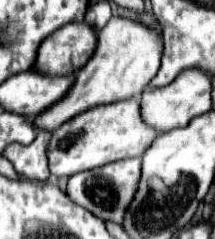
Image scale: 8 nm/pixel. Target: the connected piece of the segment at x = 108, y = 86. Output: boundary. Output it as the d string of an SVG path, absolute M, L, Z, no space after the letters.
M113 17L99 31L99 47L95 49L95 57L87 61L87 65L77 73L79 79L71 89L71 95L59 107L53 107L47 115L37 115L35 123L39 129L57 129L67 119L91 109L95 105L113 103L129 97L139 97L151 79L157 75L163 57L163 37L157 27L149 27L143 21L129 17Z

